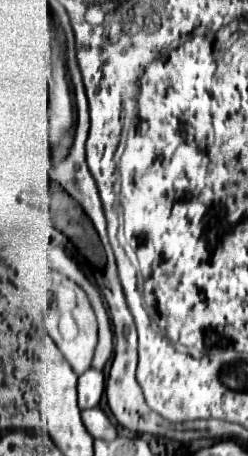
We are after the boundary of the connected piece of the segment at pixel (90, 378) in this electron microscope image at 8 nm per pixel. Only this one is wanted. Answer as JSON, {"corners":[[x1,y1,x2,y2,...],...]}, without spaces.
{"corners":[[89,368,85,374,81,374,79,382,77,382,79,408,81,410,95,408,99,404,99,400,101,400,103,388,105,388,105,376,103,376,103,372]]}

